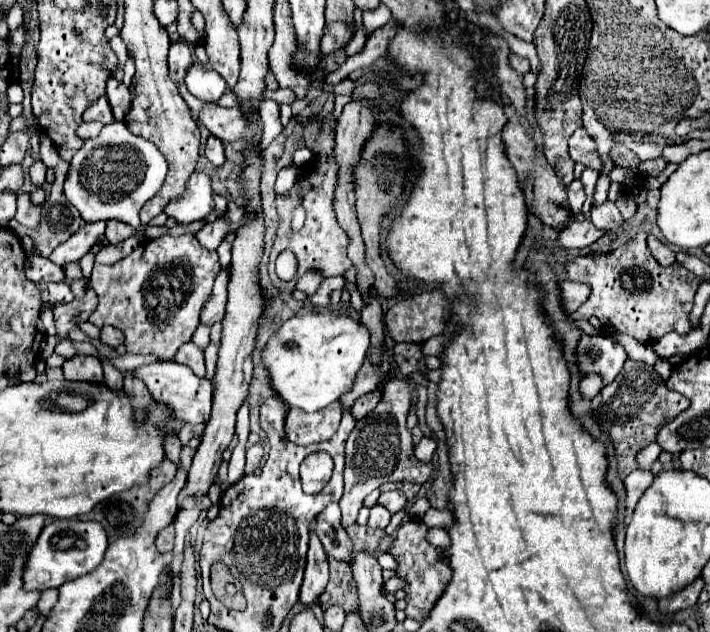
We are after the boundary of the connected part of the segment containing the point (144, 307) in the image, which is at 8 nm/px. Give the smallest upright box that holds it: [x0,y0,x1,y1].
[89,234,221,362]

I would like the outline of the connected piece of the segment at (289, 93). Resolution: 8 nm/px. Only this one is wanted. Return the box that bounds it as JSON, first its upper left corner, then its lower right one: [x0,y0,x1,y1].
[264,88,296,105]

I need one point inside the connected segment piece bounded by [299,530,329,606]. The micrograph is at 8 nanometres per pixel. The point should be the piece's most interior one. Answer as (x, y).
(317, 572)

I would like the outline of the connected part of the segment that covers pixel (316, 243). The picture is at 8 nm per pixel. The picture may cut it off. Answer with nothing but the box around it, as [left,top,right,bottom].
[269,116,351,292]

